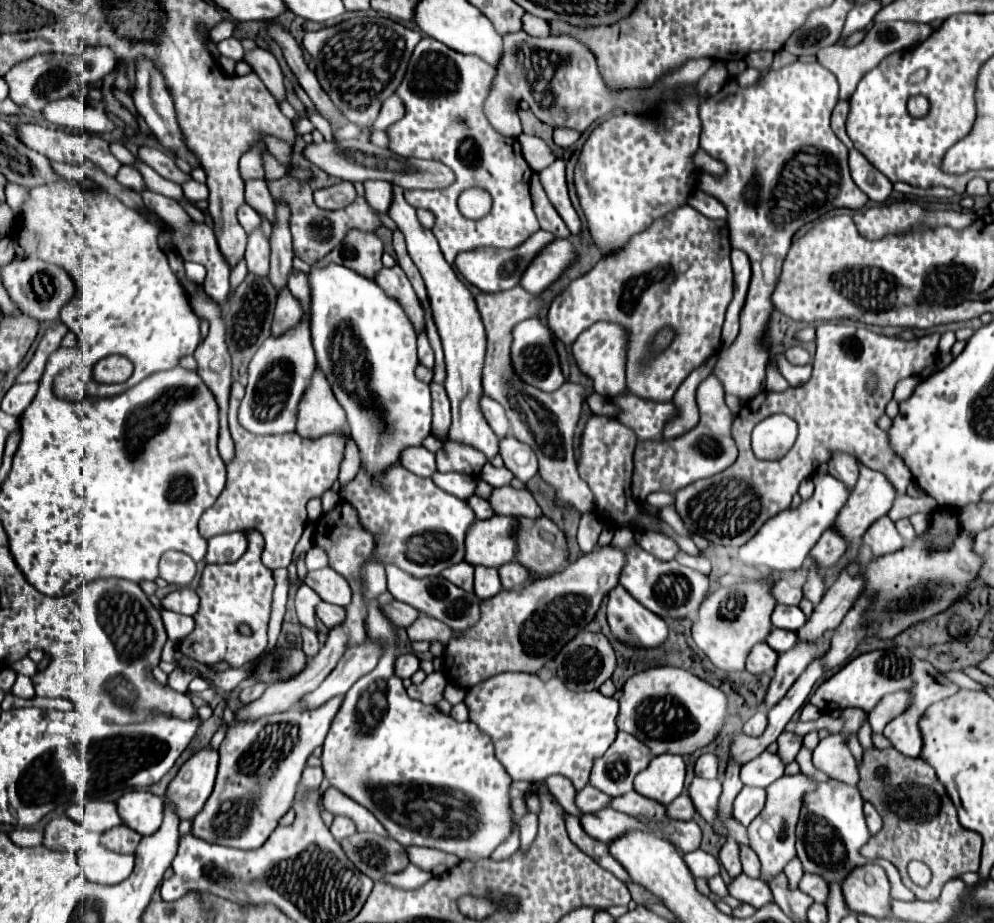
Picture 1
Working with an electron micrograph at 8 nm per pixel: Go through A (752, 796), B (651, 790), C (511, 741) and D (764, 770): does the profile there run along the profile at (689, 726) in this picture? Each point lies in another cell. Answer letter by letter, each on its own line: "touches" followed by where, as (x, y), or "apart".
A: apart
B: touches (668, 753)
C: touches (617, 716)
D: apart

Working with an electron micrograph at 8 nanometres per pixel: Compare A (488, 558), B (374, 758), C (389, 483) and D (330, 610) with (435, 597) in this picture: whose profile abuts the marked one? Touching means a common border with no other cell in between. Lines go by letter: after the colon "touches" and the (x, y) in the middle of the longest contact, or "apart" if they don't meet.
A: apart
B: touches (386, 577)
C: touches (411, 573)
D: apart

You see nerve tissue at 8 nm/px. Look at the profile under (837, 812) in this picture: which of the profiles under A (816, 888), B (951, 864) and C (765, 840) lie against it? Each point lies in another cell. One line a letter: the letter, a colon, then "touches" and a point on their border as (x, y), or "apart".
A: touches (818, 876)
B: touches (877, 858)
C: touches (799, 816)

